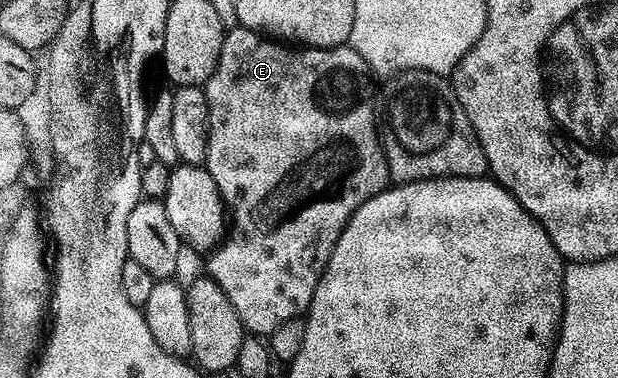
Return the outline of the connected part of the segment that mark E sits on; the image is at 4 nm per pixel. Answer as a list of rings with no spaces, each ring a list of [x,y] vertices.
[[[242,25],[228,30],[223,36],[221,57],[217,61],[217,69],[205,84],[209,101],[209,133],[207,134],[207,171],[223,198],[229,212],[229,234],[220,242],[217,249],[210,252],[211,260],[207,263],[206,274],[229,297],[233,309],[237,309],[237,317],[244,328],[252,336],[267,337],[277,325],[290,324],[306,312],[313,301],[313,293],[317,289],[317,281],[345,229],[345,225],[377,193],[386,191],[391,174],[387,168],[387,158],[383,152],[381,131],[377,126],[377,99],[375,103],[375,83],[371,64],[361,57],[349,45],[341,47],[305,47],[302,45],[284,45],[271,37],[261,37],[258,31],[250,31]]]

